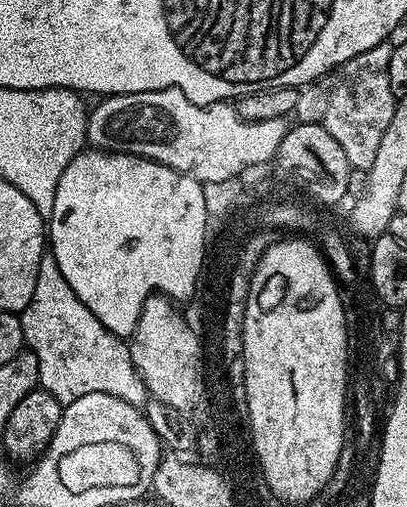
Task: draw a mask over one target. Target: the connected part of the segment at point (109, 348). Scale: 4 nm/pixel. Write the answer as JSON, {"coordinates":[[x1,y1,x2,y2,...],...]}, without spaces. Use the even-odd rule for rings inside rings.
{"coordinates":[[49,252,42,255,32,302,20,318,23,341,37,358,39,385,63,406,94,393,116,396,134,408,146,406,150,395,132,362,129,343,108,331,76,297]]}

